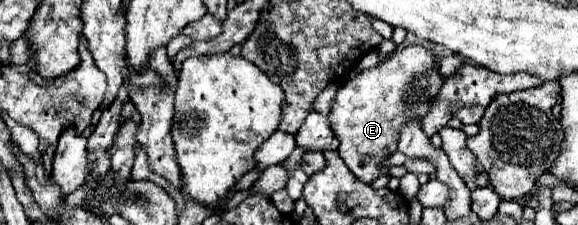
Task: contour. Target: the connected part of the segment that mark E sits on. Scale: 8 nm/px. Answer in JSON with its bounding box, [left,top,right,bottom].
[328,45,436,183]

